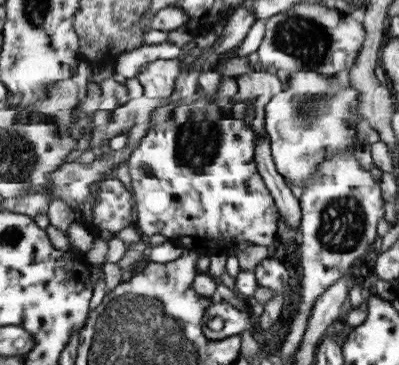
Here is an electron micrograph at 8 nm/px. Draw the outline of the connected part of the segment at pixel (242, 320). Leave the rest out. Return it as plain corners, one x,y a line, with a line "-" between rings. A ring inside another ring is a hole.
215,297
215,301
212,301
212,304
203,313
200,326
202,327
202,333
209,340
221,340
232,334
240,333
242,330
251,330
253,322
249,320
248,313
244,309
236,309
224,300
-
217,316
221,318
221,328
219,328
219,331
211,330
209,322

